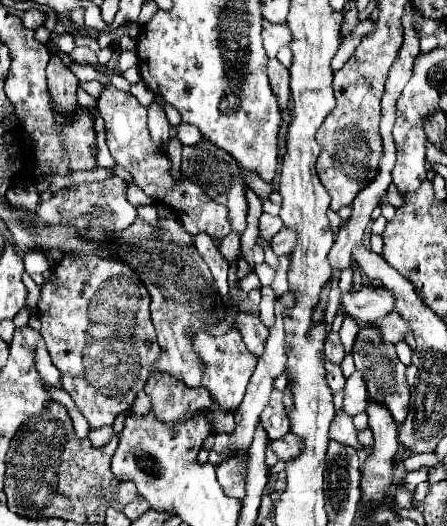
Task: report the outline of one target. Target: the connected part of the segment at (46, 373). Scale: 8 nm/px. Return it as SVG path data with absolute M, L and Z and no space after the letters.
M43 342L37 344L37 356L35 356L35 362L37 362L37 370L39 370L41 378L43 378L43 382L61 390L61 374L59 374L59 370L53 366L53 362L51 362L51 358L49 358L47 348L45 348Z

